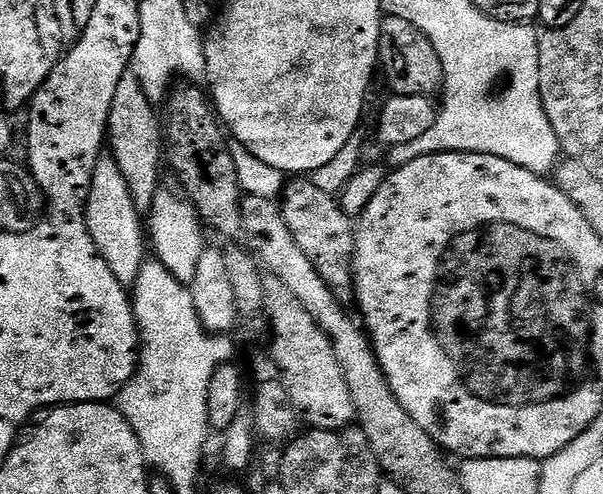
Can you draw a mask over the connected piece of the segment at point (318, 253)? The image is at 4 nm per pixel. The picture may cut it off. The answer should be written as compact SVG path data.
M294 179L290 186L287 184L286 198L281 198L282 214L284 223L288 223L288 231L292 231L292 239L308 259L314 261L316 271L320 271L320 277L328 283L328 287L334 289L336 299L343 303L350 303L355 300L354 296L354 235L356 232L355 222L350 222L350 217L338 206L339 198L335 195L320 191L316 183L311 179Z

